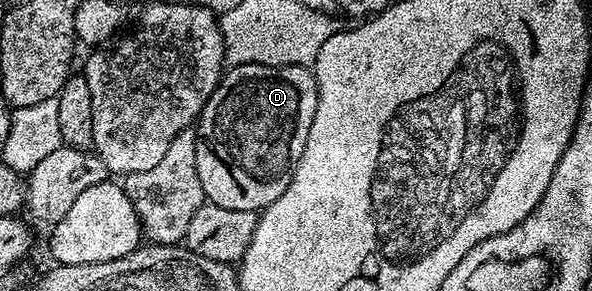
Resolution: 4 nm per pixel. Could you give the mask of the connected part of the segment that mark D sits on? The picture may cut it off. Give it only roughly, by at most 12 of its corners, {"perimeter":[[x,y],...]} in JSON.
{"perimeter":[[235,65],[196,122],[209,204],[267,209],[318,106],[305,65]]}

